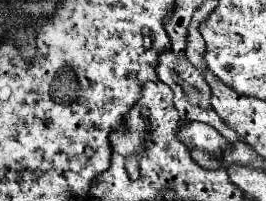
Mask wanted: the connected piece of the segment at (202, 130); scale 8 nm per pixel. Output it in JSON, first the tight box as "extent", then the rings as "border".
{"extent":[178,122,228,156],"border":[[[190,122],[188,126],[182,126],[178,136],[188,148],[204,148],[212,156],[220,156],[222,150],[228,146],[224,136],[220,136],[212,126],[200,122]]]}

